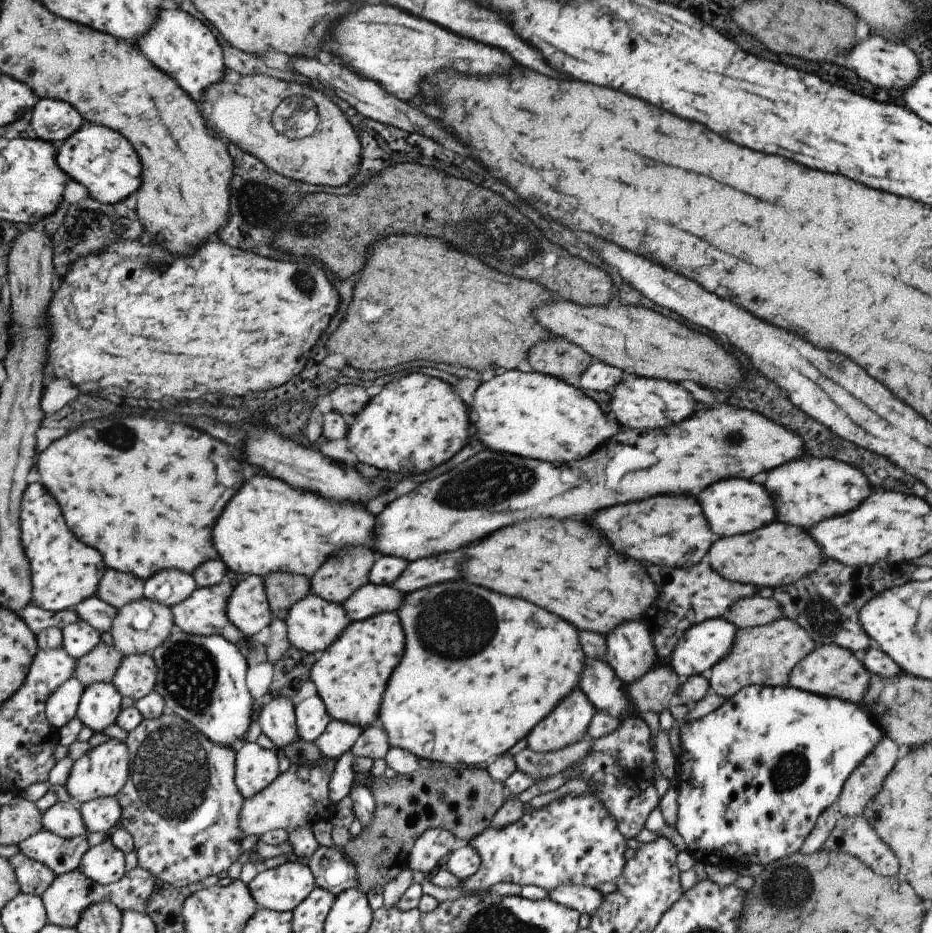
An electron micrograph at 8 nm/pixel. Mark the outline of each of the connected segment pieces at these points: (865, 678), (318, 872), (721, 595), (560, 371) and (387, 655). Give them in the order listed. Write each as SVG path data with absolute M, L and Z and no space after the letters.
M836 644L816 645L816 647L789 672L789 686L800 691L824 697L833 697L853 704L859 704L867 692L870 673L863 666L858 655Z
M318 846L307 865L313 875L314 884L333 895L348 888L357 889L355 866L343 855L342 850L337 850L335 846Z
M706 559L683 568L645 566L645 564L643 568L647 576L651 576L653 584L657 586L659 598L647 608L647 612L643 612L639 621L650 632L657 659L662 662L671 656L677 640L690 626L721 617L731 604L735 604L737 600L751 598L759 591L759 587L752 584L735 582L719 576Z
M560 337L531 346L526 360L530 372L554 376L559 380L579 376L592 361L587 352Z
M382 612L365 620L351 621L333 644L316 654L309 669L309 679L331 719L362 729L377 723L387 680L401 660L404 644L397 613Z

